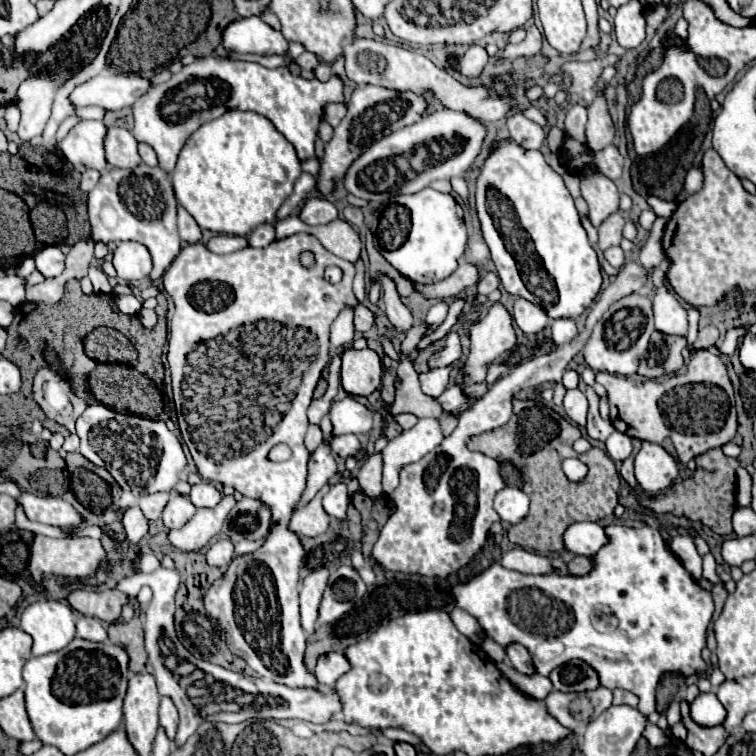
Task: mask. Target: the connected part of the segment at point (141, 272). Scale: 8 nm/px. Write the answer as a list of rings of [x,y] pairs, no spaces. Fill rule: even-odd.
[[[120,242],[114,252],[114,268],[118,278],[126,282],[136,282],[148,278],[152,270],[152,256],[144,244]]]

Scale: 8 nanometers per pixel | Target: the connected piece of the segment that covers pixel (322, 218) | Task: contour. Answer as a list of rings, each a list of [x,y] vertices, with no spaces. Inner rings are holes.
[[[312,198],[312,200],[308,200],[304,204],[302,212],[300,212],[300,220],[310,224],[310,226],[328,224],[328,222],[332,222],[336,218],[338,218],[338,210],[326,198]]]

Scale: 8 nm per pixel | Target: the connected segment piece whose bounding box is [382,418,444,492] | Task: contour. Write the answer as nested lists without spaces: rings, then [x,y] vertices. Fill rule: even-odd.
[[[424,418],[414,428],[404,430],[400,436],[392,438],[382,450],[384,490],[394,492],[400,482],[400,470],[412,462],[418,462],[422,456],[434,450],[442,438],[442,430],[434,418]]]

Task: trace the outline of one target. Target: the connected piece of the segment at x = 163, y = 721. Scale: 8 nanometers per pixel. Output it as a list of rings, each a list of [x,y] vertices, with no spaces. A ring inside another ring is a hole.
[[[162,698],[162,702],[160,702],[160,726],[164,728],[164,732],[166,732],[166,736],[170,740],[176,738],[178,712],[176,712],[176,708],[174,708],[174,704],[172,704],[170,698]]]

